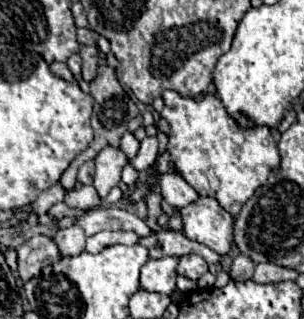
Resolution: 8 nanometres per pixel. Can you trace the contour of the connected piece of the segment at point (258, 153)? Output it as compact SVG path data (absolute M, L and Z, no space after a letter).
M165 90L163 102L165 108L161 116L169 122L167 152L173 158L175 172L201 196L213 196L233 218L237 218L241 206L259 186L263 186L263 182L267 182L269 172L281 162L271 130L267 126L239 124L227 114L215 94L185 98L175 90Z

